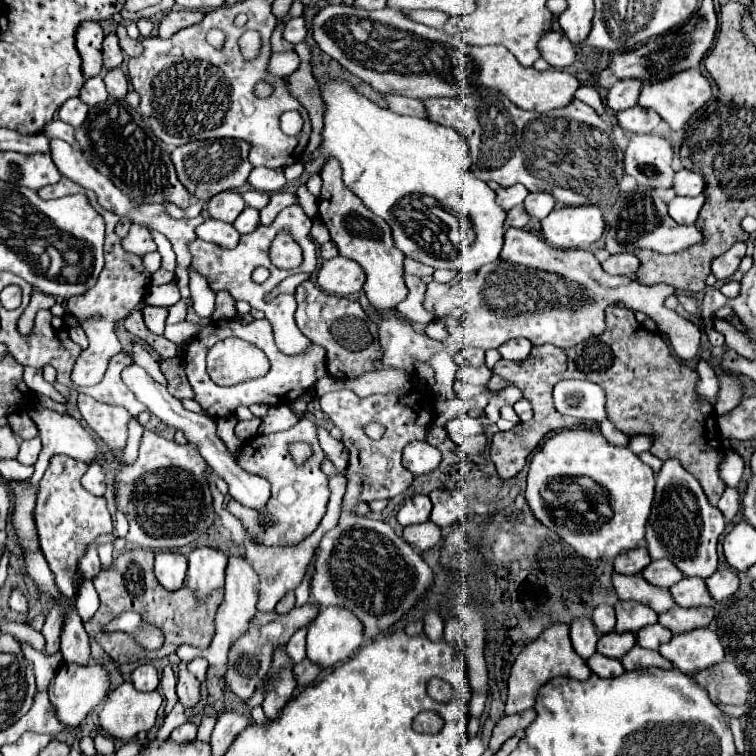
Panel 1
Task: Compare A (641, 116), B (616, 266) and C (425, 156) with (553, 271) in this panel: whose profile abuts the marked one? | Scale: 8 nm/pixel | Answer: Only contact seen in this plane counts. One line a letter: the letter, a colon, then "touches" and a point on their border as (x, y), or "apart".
A: apart
B: touches (612, 274)
C: touches (497, 257)

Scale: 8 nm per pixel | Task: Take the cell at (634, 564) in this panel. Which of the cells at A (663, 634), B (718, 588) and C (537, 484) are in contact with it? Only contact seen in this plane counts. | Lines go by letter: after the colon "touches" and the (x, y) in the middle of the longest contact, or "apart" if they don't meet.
A: apart
B: apart
C: touches (625, 551)

